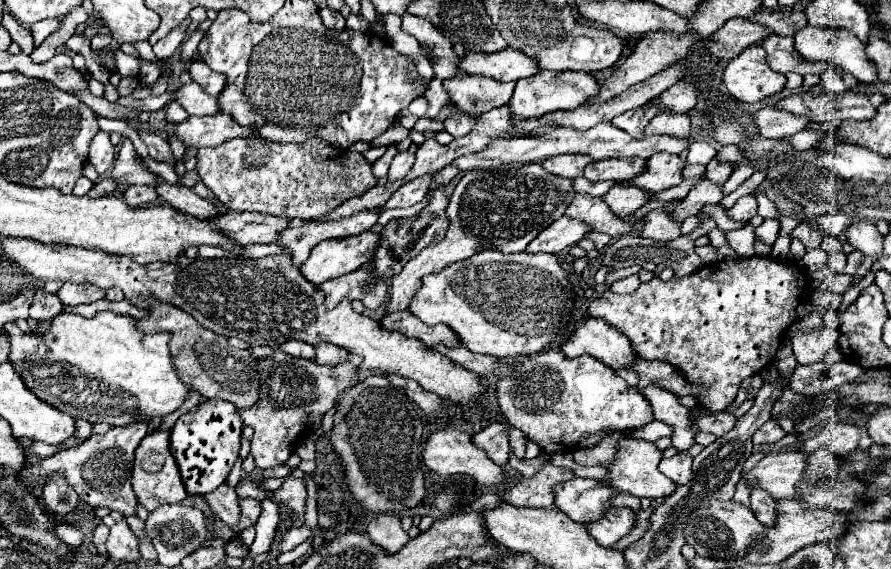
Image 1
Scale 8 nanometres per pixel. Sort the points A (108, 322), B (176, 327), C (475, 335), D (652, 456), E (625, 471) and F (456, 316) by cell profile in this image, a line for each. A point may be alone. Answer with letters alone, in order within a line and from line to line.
A
B
C F
D E

